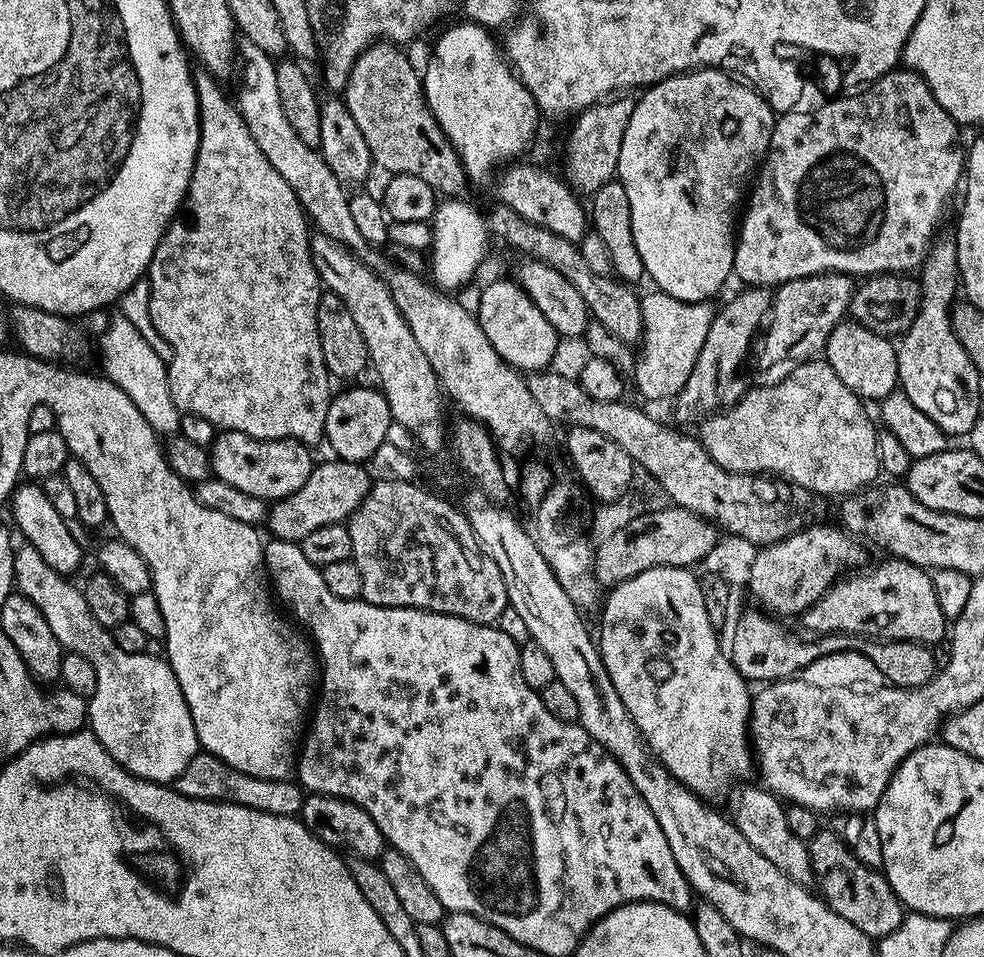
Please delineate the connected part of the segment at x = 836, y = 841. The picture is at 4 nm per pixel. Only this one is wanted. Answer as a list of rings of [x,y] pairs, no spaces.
[[[835,830],[817,832],[814,839],[807,841],[807,845],[815,883],[820,883],[819,895],[834,910],[834,914],[846,918],[846,922],[858,926],[862,934],[873,938],[881,938],[898,930],[906,909],[898,894],[894,894],[883,871],[858,862],[858,858],[854,858],[844,839]]]

